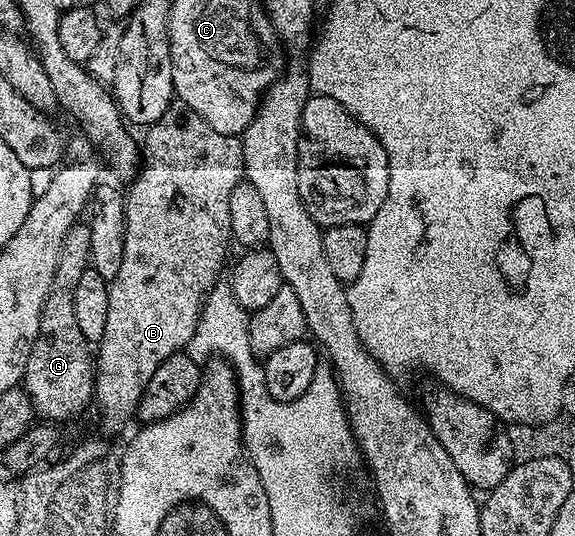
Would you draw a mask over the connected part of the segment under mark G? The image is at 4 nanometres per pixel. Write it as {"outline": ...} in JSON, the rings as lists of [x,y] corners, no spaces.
{"outline":[[[85,223],[72,225],[63,239],[63,247],[59,251],[59,263],[55,263],[55,275],[51,279],[51,287],[47,291],[47,299],[43,303],[43,311],[39,319],[39,335],[31,347],[29,362],[25,368],[23,388],[33,404],[34,414],[49,423],[66,423],[76,413],[84,411],[95,397],[95,357],[91,352],[91,342],[79,331],[79,322],[75,319],[75,286],[83,271],[90,269],[91,231]]]}

